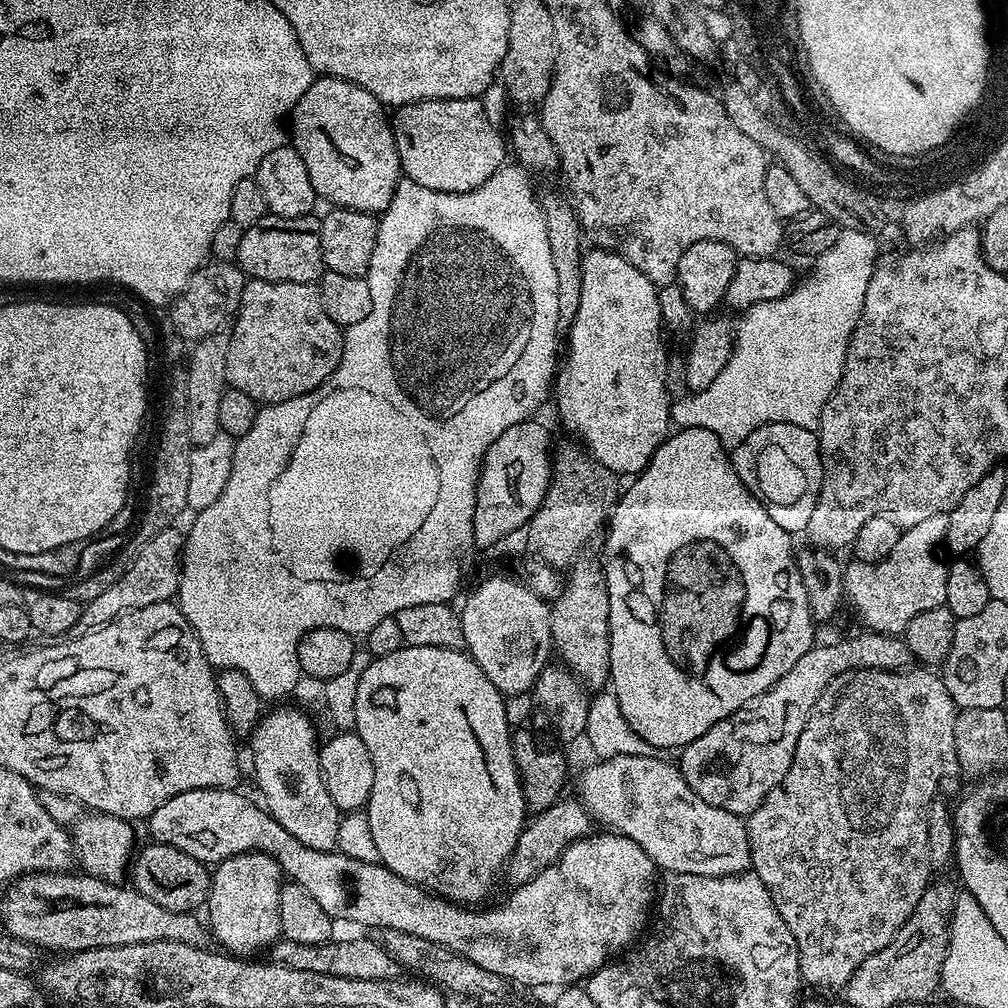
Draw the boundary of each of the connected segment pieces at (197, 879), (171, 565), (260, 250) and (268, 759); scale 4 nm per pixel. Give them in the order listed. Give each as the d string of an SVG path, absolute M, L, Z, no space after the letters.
M149 843L133 857L130 866L130 878L132 876L133 887L152 902L174 912L193 913L198 906L203 907L207 903L211 888L211 871L200 860L183 854L176 847L165 844Z
M173 526L154 534L148 544L139 549L138 555L132 568L110 586L110 590L105 590L99 598L94 598L94 602L83 605L80 617L75 626L72 627L73 637L85 636L93 628L101 628L110 622L114 622L126 612L142 610L142 606L154 606L171 601L180 591L180 566L182 563L182 553L184 551L184 536L181 529Z
M315 215L302 218L264 216L244 229L235 263L245 277L253 280L316 284L326 271L322 258L320 220Z
M276 706L272 713L261 715L259 724L256 725L250 737L252 743L252 768L256 771L256 784L260 787L260 792L264 795L262 799L263 807L266 811L278 821L279 824L286 830L290 830L290 834L294 834L294 838L298 838L298 842L302 842L302 846L308 846L310 850L330 852L336 848L338 842L338 830L340 829L340 822L342 813L338 806L334 806L334 802L330 798L330 792L326 790L324 779L320 773L320 745L321 741L316 740L316 728L312 725L312 720L304 712L299 712L296 708L280 708L284 706Z

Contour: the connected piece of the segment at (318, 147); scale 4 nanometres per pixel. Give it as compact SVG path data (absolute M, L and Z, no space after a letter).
M320 76L313 79L310 90L306 90L306 94L302 94L302 98L298 98L295 108L290 113L290 144L291 147L298 150L302 162L306 162L306 174L310 174L310 182L321 201L329 200L329 205L337 208L353 208L354 210L362 210L373 214L382 214L388 209L396 193L396 187L400 185L402 173L398 150L396 149L396 139L392 133L392 121L389 113L384 112L387 112L385 105L381 104L378 98L374 98L374 94L362 90L362 86L339 80L337 76Z

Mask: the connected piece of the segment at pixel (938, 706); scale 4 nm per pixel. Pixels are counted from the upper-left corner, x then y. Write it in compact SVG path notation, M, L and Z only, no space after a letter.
M861 668L855 672L842 674L814 702L808 715L806 726L802 730L802 738L798 738L798 746L794 750L794 762L790 762L790 770L779 788L770 790L758 806L746 818L748 841L752 851L751 871L766 886L778 914L782 914L782 922L790 926L790 934L794 934L794 942L800 955L800 978L805 985L813 984L816 988L843 989L852 981L854 970L870 958L882 946L886 946L898 934L898 930L914 914L914 906L918 906L918 898L928 889L932 864L928 860L928 811L932 801L937 799L940 783L948 772L948 767L956 764L956 747L954 746L954 722L958 709L943 686L928 688L928 676L924 672L875 672L869 668Z

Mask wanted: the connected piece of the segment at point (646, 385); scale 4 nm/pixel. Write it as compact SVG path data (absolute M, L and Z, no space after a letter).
M593 247L592 252L585 251L582 259L584 261L584 273L582 274L582 300L578 302L578 314L574 314L574 322L572 327L567 329L566 336L568 336L568 357L563 357L562 363L559 365L558 371L554 377L554 400L556 396L556 408L560 411L560 420L569 428L572 432L581 432L584 435L582 444L587 451L592 453L592 457L598 462L602 462L602 466L609 468L611 472L617 474L623 474L625 472L628 478L635 477L637 474L643 472L644 468L650 462L652 455L658 450L658 446L664 443L670 435L670 421L672 419L672 409L670 407L670 399L668 400L668 348L664 345L664 332L665 329L662 327L662 321L660 319L660 293L657 285L650 282L650 278L646 278L646 274L642 274L642 270L638 270L638 266L630 266L630 262L626 262L626 258L622 258L616 252L610 252L607 248Z

